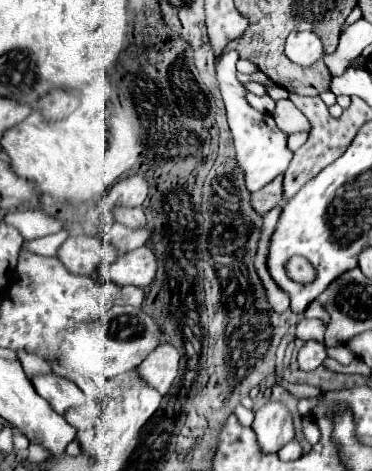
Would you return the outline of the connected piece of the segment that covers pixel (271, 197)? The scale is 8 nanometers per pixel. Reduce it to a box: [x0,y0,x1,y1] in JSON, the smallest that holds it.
[250,176,282,216]

